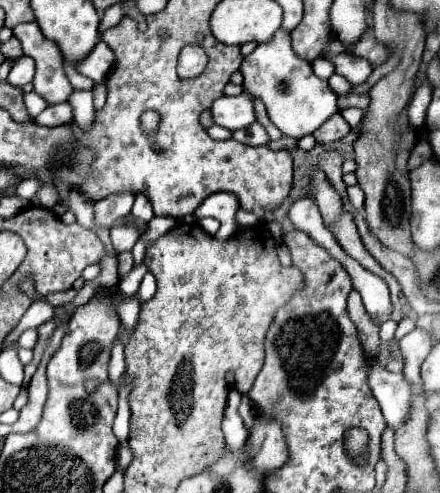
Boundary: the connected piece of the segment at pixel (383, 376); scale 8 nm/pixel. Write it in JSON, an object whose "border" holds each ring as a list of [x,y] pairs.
{"border":[[[371,357],[371,373],[369,385],[371,391],[383,411],[387,425],[397,431],[403,423],[407,423],[411,415],[411,399],[413,399],[413,385],[405,379],[403,373],[391,373],[377,365]]]}

